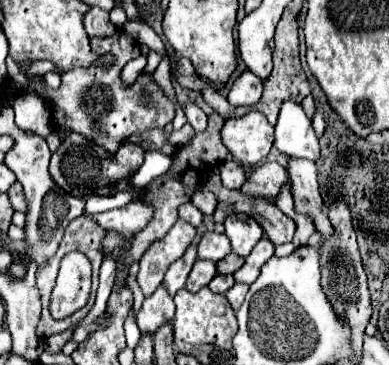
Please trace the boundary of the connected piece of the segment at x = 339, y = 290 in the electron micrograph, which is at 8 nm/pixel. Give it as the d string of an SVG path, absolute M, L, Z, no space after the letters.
M336 202L328 210L330 222L334 226L334 236L324 244L322 256L320 256L320 270L322 270L322 290L326 292L328 300L336 308L336 312L348 320L352 332L364 332L370 316L372 316L372 306L370 306L370 292L368 292L368 282L366 282L366 272L360 262L358 254L358 244L356 244L356 232L352 228L352 218L344 202Z

